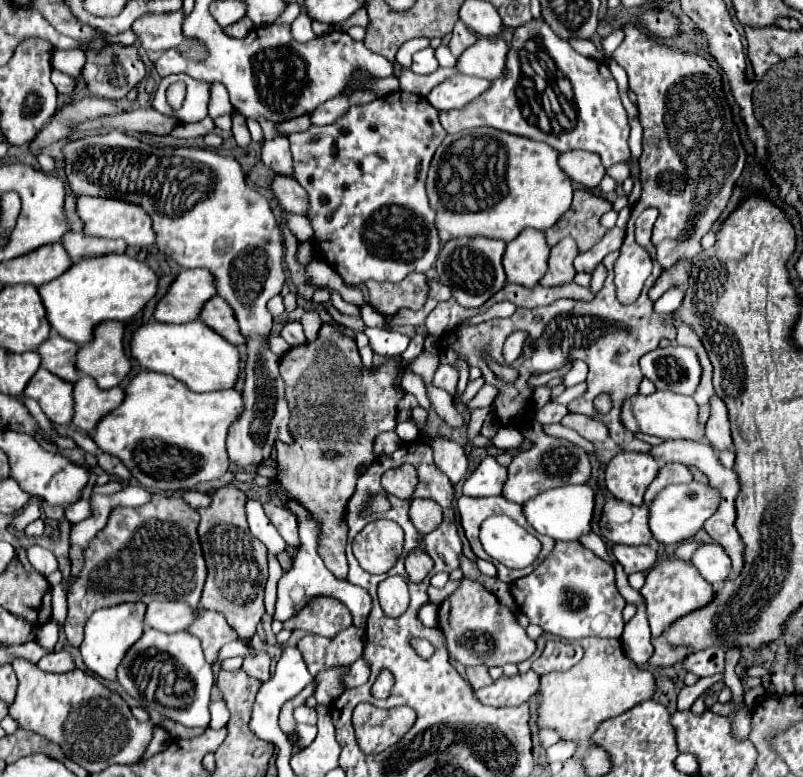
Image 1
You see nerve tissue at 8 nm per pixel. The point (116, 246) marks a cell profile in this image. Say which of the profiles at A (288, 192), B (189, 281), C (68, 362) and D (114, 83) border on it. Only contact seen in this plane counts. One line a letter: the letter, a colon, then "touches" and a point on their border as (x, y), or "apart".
A: apart
B: apart
C: apart
D: apart

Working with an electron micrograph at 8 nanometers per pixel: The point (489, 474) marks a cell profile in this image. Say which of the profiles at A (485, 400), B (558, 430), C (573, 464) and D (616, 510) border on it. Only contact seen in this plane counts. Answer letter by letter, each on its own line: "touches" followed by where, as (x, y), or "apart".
A: apart
B: apart
C: touches (504, 482)
D: apart

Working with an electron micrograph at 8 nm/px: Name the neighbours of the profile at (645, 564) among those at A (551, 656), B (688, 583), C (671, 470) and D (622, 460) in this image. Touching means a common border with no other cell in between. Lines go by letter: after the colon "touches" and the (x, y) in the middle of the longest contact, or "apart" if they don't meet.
A: apart
B: touches (653, 566)
C: apart
D: apart

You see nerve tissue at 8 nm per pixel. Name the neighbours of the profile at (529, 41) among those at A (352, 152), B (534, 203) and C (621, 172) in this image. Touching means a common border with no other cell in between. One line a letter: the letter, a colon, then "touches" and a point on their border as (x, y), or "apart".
A: touches (441, 125)
B: touches (510, 133)
C: touches (621, 161)

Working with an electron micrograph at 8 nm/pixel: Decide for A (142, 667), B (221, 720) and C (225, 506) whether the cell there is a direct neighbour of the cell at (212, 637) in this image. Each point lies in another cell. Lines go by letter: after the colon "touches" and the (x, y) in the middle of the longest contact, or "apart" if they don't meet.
A: touches (201, 647)
B: apart
C: touches (224, 617)

